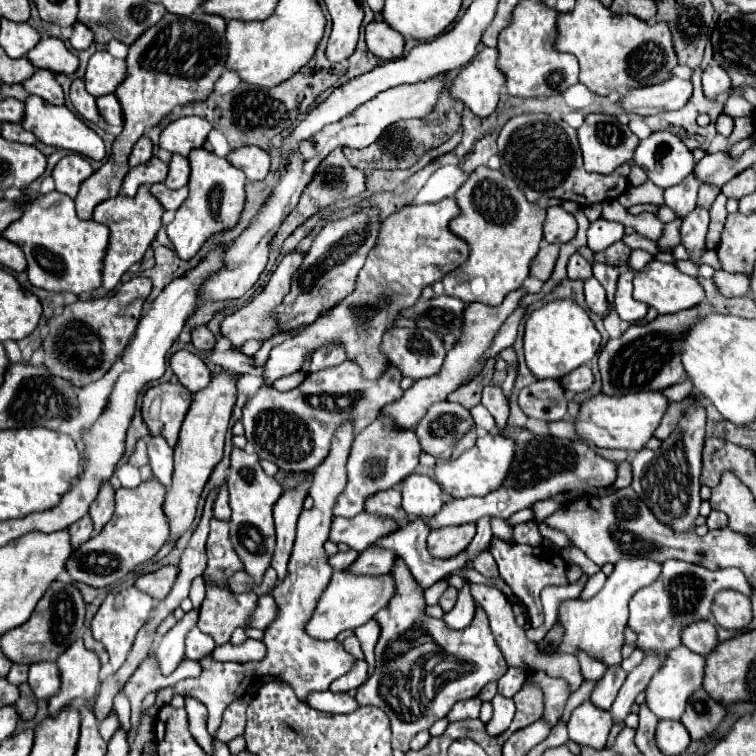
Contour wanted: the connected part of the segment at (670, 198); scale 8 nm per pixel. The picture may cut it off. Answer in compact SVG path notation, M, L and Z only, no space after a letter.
M688 175L682 183L672 185L664 191L666 205L680 217L684 219L694 207L696 207L696 195L698 195L700 183L696 181L694 175Z

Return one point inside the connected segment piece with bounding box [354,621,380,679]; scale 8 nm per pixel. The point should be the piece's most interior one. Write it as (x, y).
(368, 634)

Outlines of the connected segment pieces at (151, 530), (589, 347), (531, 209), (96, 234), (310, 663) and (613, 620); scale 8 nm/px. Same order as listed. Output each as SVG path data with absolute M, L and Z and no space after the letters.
M144 481L134 489L120 487L116 491L116 511L108 525L92 535L80 549L74 549L66 561L66 571L72 581L92 587L106 587L126 577L136 565L148 561L168 541L168 521L162 511L166 489L158 481Z
M558 299L532 311L524 329L526 365L536 379L562 379L576 367L588 363L600 347L600 333L588 313L570 299Z
M478 167L470 173L470 179L456 193L456 203L460 215L450 221L450 231L470 245L470 257L442 279L444 293L464 303L480 301L500 305L502 299L510 291L520 289L528 277L530 261L536 257L542 241L546 211L540 209L538 203L530 203L520 189L506 187L504 175L488 167Z
M58 191L36 195L20 203L22 217L16 219L2 237L16 243L28 261L28 279L34 287L48 291L84 293L102 283L102 259L108 247L108 227L94 219L82 221L74 211L74 199Z
M344 423L334 439L330 455L322 465L314 469L314 481L310 487L310 497L314 499L314 507L310 511L302 511L298 519L298 533L294 541L292 559L288 563L288 573L282 583L276 585L272 591L272 597L278 605L278 617L276 621L264 631L264 643L268 647L268 653L260 663L260 675L278 675L282 681L286 681L296 697L300 701L306 701L306 695L310 691L326 691L328 685L350 671L354 657L344 651L342 643L338 641L318 641L304 633L304 623L312 615L320 593L328 585L332 577L332 567L328 565L328 555L324 553L324 541L328 539L330 521L332 521L332 507L336 503L336 497L344 491L346 485L346 461L352 447L352 425Z
M628 557L614 565L612 575L608 577L604 589L598 595L594 595L588 601L580 601L580 599L562 601L558 619L564 625L566 635L558 651L574 653L576 649L584 649L586 653L602 659L606 665L620 663L622 661L620 649L624 645L624 627L628 621L628 601L638 589L652 585L656 577L660 577L660 569L662 565L658 561L650 561L646 557Z

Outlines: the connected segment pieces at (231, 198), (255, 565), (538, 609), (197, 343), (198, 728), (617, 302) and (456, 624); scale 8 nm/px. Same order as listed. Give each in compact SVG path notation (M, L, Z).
M200 147L200 149L192 149L188 161L192 167L190 181L188 181L190 195L184 201L184 205L176 211L174 221L166 227L174 251L178 253L180 259L192 259L210 235L232 227L238 221L246 199L244 195L246 177L244 173L240 173L240 169L228 165L228 159L218 157L214 151Z
M234 447L230 455L230 473L228 473L226 485L230 489L230 509L232 509L230 541L238 557L242 559L248 575L254 577L254 581L260 581L266 569L270 567L274 545L276 545L272 507L276 499L280 497L282 487L276 483L274 477L268 477L262 471L256 453L246 453L238 447Z
M500 537L492 539L492 555L498 563L500 577L508 583L508 587L514 591L514 595L525 605L528 619L532 627L540 627L544 623L544 611L540 603L540 591L548 585L568 585L566 579L566 563L558 553L552 553L544 547L530 547L530 545L518 545L504 541Z
M198 325L192 329L192 345L198 351L210 351L214 347L214 335L206 325Z
M184 697L184 703L186 703L186 713L188 713L192 737L204 747L204 751L208 755L212 755L212 735L206 731L208 711L194 697Z
M622 269L618 279L618 289L616 289L616 299L614 299L614 309L620 315L620 319L628 323L638 323L646 317L648 305L638 303L632 297L632 277L634 273L630 269Z
M464 579L462 589L458 591L458 603L454 605L452 611L448 611L444 615L444 621L450 629L464 629L464 627L468 627L468 623L474 617L474 601L472 601L472 593L470 593L468 585L470 585L470 581Z

